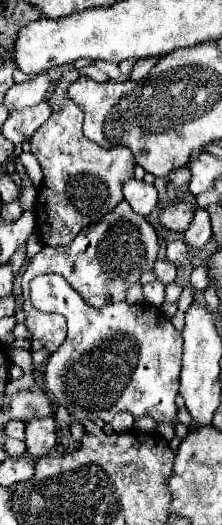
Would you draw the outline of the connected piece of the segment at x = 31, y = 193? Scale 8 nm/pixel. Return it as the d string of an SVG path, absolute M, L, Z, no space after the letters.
M27 175L27 183L23 183L23 189L21 189L21 205L25 211L31 211L35 207L35 199L37 199L37 189L33 187L29 175Z

